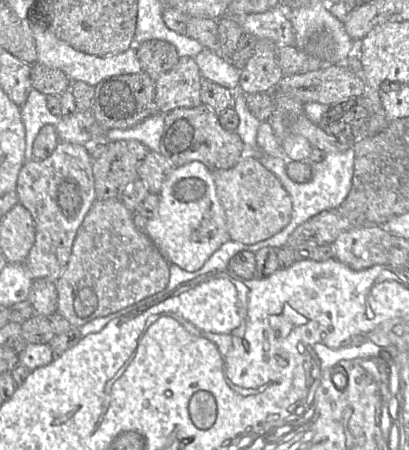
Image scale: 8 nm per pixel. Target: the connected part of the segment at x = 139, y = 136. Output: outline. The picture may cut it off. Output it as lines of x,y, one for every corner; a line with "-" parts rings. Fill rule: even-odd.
156,113
129,129
115,129
105,132
109,143
118,140
138,140
149,151
159,152
160,139
164,129
163,113

